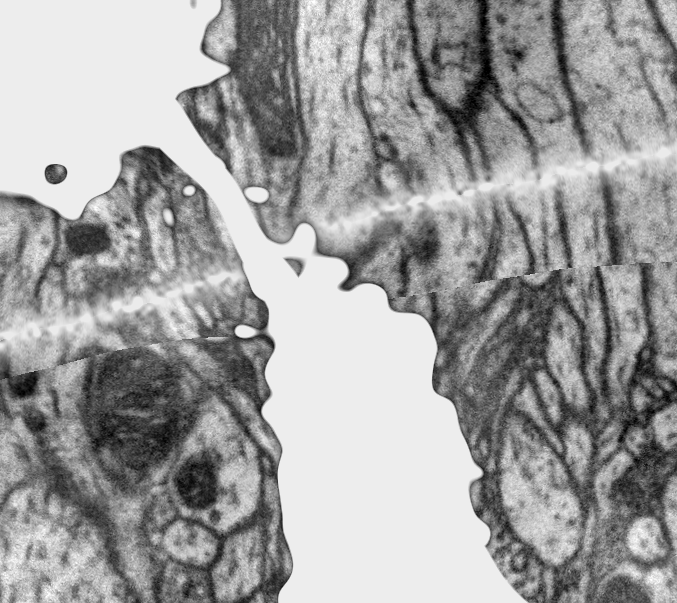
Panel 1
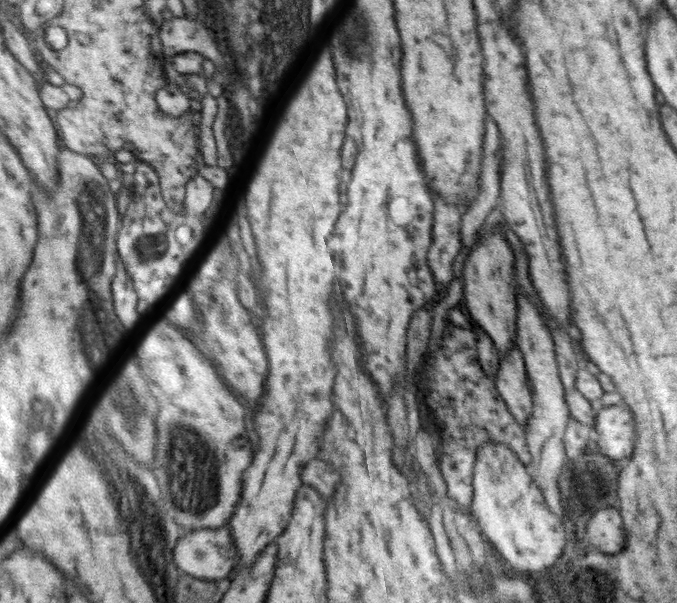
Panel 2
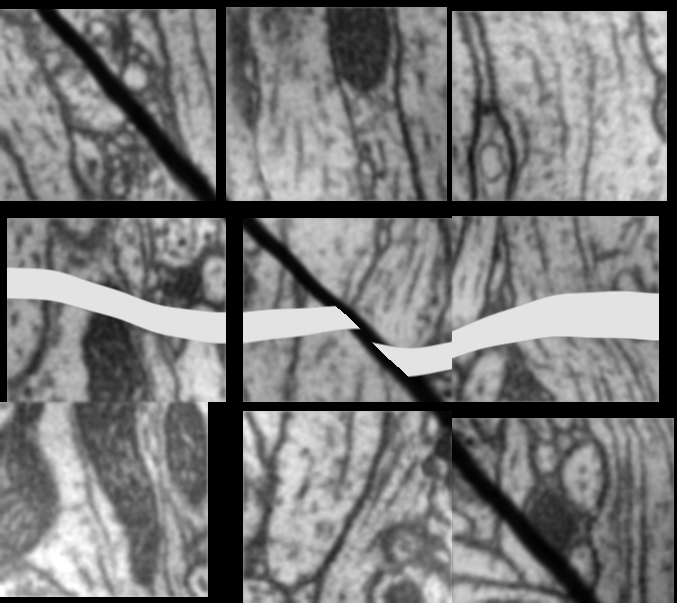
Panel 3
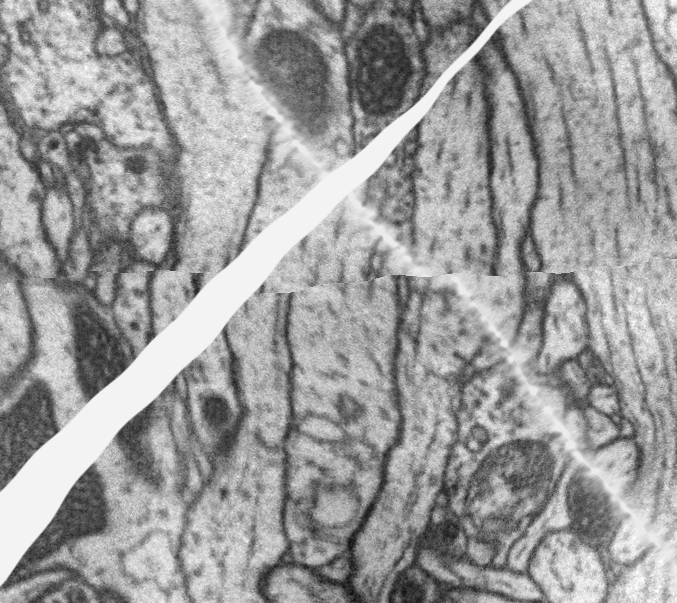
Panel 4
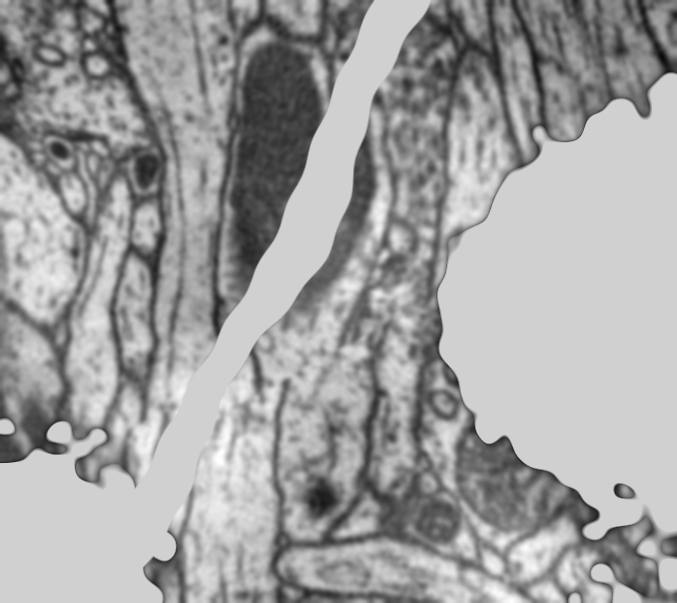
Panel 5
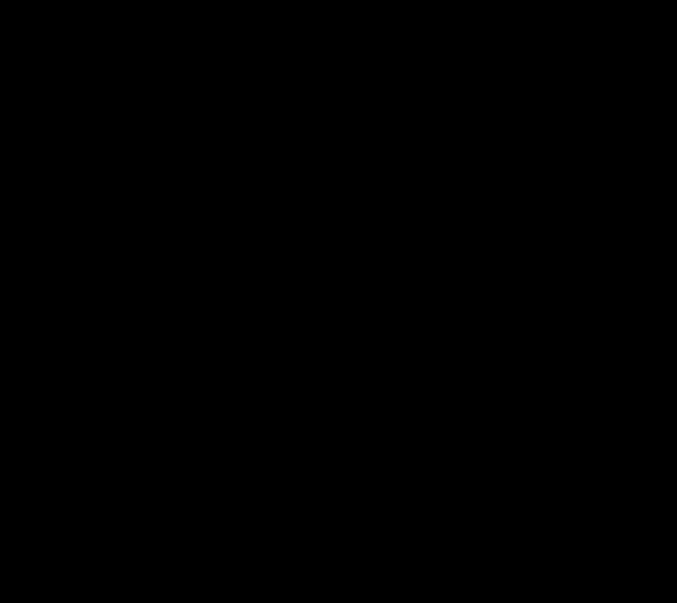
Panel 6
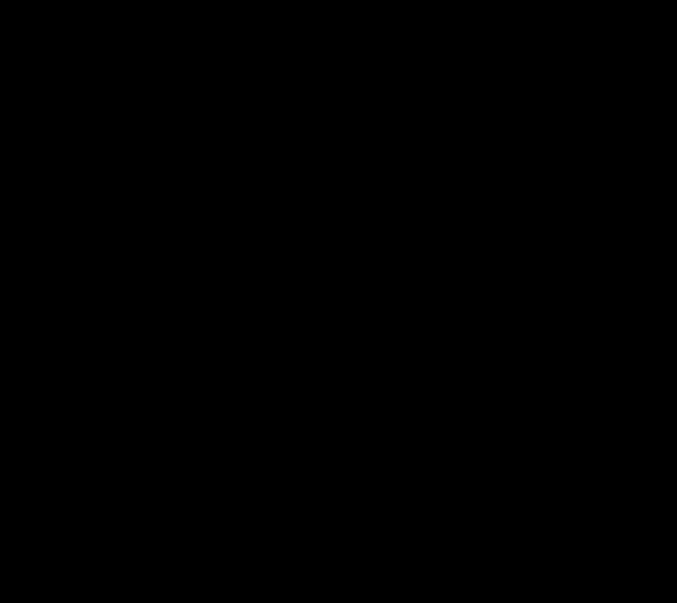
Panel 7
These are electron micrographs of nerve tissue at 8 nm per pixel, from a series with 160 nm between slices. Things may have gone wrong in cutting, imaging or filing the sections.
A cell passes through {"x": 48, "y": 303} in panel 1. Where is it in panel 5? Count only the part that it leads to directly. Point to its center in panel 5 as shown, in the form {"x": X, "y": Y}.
{"x": 72, "y": 187}

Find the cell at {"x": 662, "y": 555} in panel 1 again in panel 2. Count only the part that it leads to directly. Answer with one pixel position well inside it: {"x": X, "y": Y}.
{"x": 606, "y": 533}

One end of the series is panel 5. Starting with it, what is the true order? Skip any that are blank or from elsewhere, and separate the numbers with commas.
5, 4, 3, 2, 1

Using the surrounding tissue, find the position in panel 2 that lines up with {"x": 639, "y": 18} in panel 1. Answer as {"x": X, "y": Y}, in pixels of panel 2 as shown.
{"x": 612, "y": 34}

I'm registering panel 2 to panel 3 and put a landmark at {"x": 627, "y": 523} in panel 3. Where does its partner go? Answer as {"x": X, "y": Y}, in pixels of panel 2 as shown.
{"x": 649, "y": 484}

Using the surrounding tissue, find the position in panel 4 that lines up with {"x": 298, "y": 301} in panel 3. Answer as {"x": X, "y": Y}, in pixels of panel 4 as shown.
{"x": 286, "y": 300}

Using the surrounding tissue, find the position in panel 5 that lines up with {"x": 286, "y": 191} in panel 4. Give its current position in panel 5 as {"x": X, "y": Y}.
{"x": 246, "y": 212}

